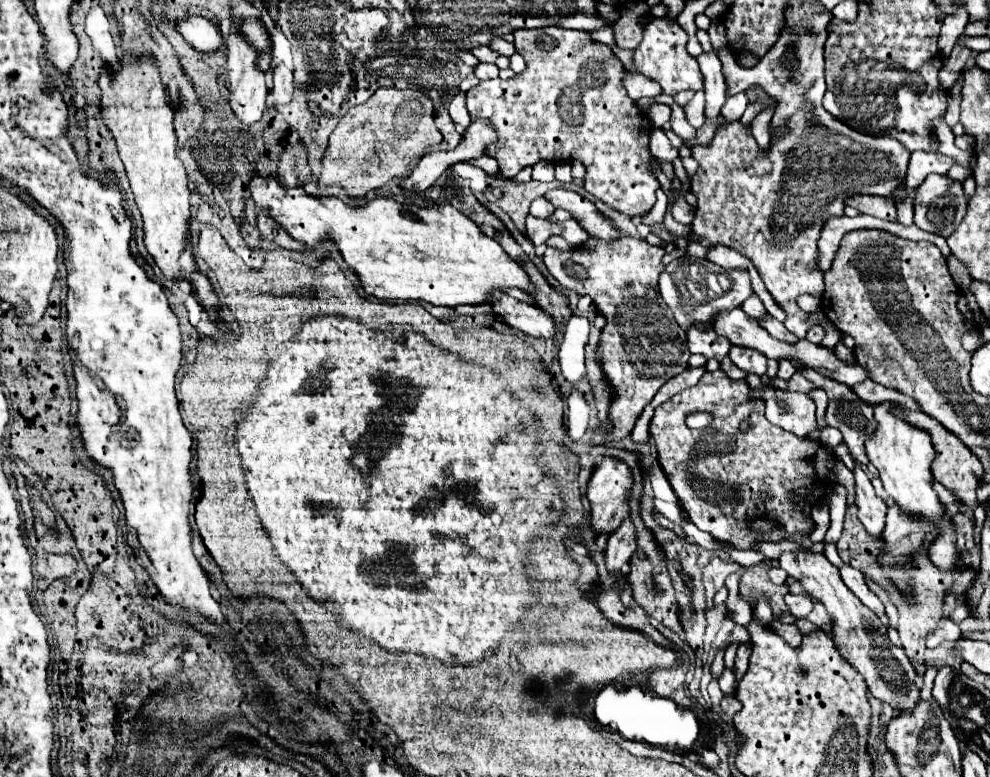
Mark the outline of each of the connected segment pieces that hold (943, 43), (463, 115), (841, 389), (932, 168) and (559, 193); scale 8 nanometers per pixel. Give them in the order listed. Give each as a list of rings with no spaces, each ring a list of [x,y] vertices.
[[[958,11],[956,15],[946,15],[944,19],[944,25],[942,25],[942,33],[940,33],[940,51],[942,55],[950,55],[958,35],[964,31],[968,23],[968,17],[964,15],[964,11]]]
[[[458,93],[452,99],[452,103],[448,105],[448,113],[450,113],[450,119],[454,121],[454,125],[460,127],[460,131],[466,131],[468,129],[468,125],[470,125],[472,119],[470,119],[466,107],[464,107],[464,93]]]
[[[798,367],[798,371],[828,393],[828,425],[840,429],[850,455],[858,463],[868,465],[868,457],[864,455],[864,439],[868,439],[868,435],[872,435],[872,431],[876,429],[872,415],[874,409],[866,403],[860,403],[860,399],[856,399],[856,395],[852,395],[852,389],[844,387],[844,383],[832,383],[832,379],[824,379],[822,375],[816,375],[816,371],[804,371],[802,367]]]
[[[916,151],[910,157],[910,165],[908,165],[908,175],[906,175],[906,187],[910,191],[914,191],[916,187],[920,187],[920,183],[930,175],[930,173],[940,173],[946,175],[948,169],[954,165],[956,161],[952,157],[940,155],[940,153],[928,153],[928,151]]]
[[[552,189],[544,195],[554,207],[562,207],[572,213],[574,219],[582,223],[582,227],[598,239],[618,239],[618,231],[612,227],[612,223],[582,195],[568,191],[568,189]]]

